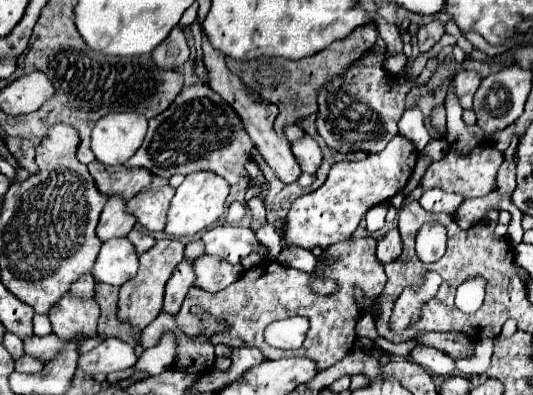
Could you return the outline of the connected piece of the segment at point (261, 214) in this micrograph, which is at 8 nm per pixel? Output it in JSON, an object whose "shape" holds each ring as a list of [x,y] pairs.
{"shape":[[[266,183],[262,193],[257,197],[253,197],[247,204],[252,214],[250,229],[254,232],[266,223],[266,211],[263,205],[263,198],[268,195],[268,189],[270,189],[270,185]]]}

